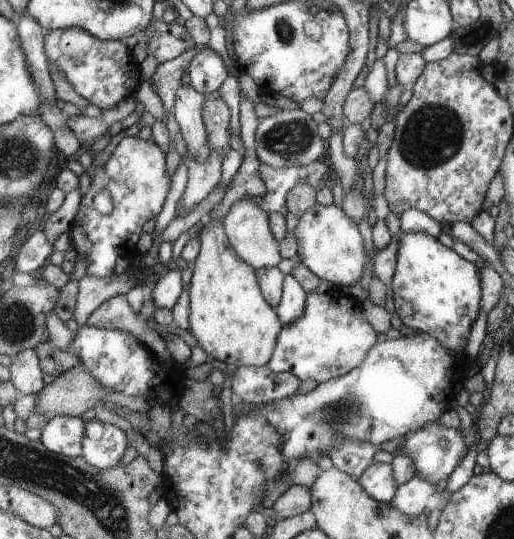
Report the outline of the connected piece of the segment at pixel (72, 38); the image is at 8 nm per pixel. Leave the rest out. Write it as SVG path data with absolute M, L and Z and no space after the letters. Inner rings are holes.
M80 28L50 29L44 37L42 48L47 64L56 66L78 96L101 110L108 110L116 102L130 97L140 84L139 67L122 40L102 41Z

